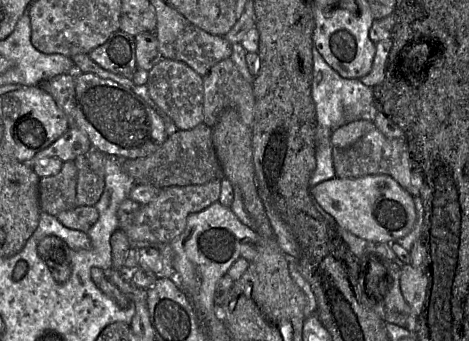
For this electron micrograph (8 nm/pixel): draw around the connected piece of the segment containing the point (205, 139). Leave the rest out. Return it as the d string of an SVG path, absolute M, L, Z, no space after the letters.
M203 122L192 129L171 133L160 148L146 157L125 160L123 169L136 185L147 184L158 188L203 185L224 178L212 140L212 128Z

